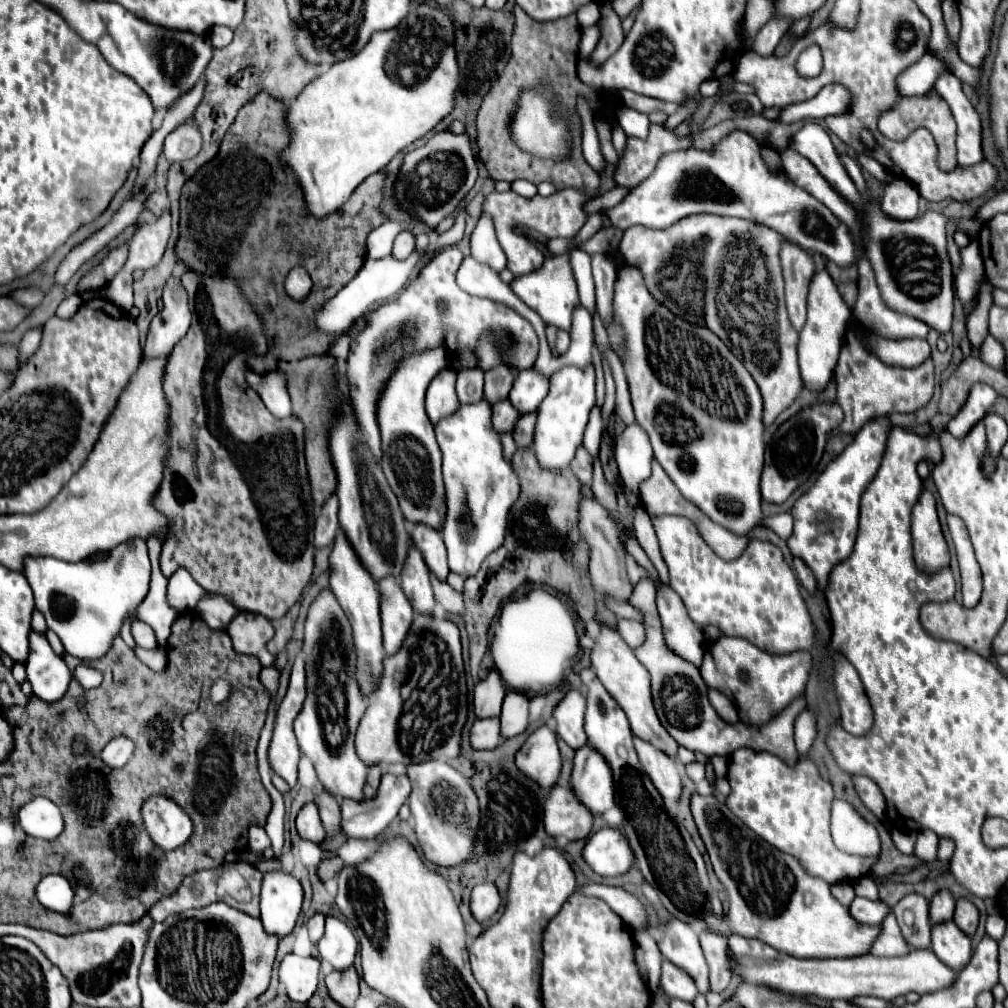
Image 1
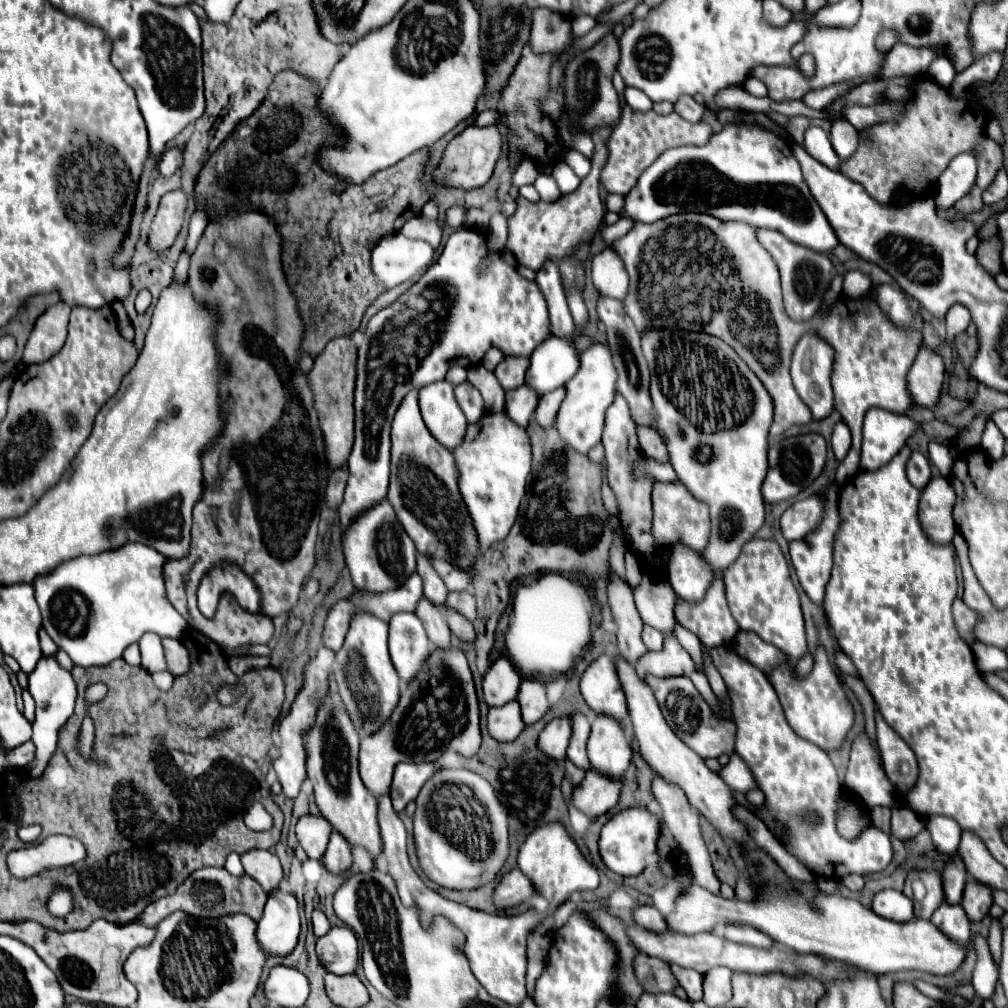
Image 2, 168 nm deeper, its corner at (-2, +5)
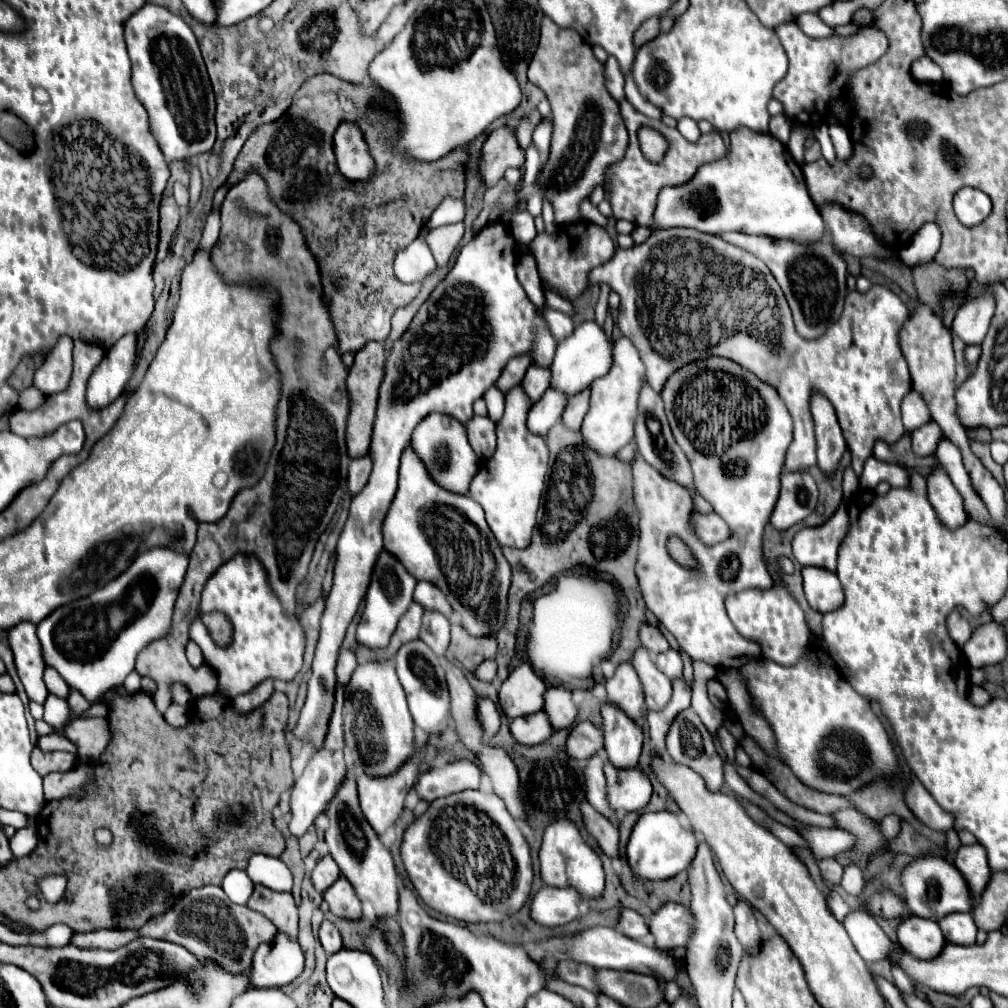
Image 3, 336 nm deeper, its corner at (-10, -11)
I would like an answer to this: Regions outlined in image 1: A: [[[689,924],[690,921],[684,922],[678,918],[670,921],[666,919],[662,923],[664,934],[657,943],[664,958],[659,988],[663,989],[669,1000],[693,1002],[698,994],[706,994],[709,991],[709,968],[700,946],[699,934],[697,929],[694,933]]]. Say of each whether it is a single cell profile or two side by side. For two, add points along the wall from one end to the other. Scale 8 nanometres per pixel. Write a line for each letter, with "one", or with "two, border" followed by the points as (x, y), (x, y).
A: two, border (664, 959), (679, 967), (693, 981), (694, 987), (699, 993)

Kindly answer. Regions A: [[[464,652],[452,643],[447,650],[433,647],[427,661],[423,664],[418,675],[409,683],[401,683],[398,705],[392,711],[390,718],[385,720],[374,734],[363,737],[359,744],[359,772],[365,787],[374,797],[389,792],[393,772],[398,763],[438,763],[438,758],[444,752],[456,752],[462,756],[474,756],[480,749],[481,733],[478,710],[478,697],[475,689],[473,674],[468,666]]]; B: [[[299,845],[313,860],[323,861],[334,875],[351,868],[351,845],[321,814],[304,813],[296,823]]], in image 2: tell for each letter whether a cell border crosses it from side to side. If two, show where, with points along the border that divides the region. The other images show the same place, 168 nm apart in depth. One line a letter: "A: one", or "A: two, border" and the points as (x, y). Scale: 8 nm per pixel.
A: one
B: two, border (333, 829), (328, 836), (321, 859)

